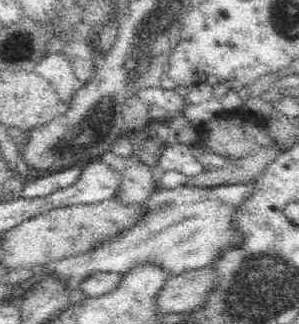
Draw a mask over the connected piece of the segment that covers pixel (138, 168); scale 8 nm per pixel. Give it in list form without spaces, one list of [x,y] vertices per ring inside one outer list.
[[[108,151],[98,158],[120,173],[120,185],[113,199],[124,205],[142,204],[159,188],[158,182],[153,179],[153,169],[140,159],[140,155],[120,157]]]

